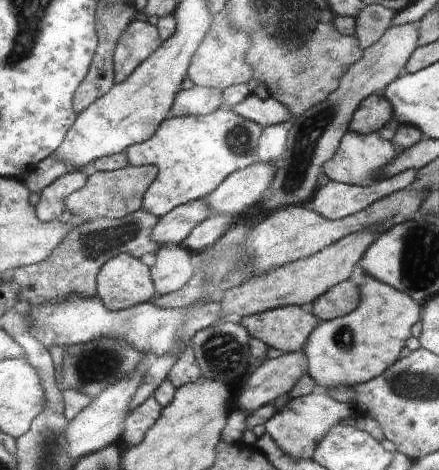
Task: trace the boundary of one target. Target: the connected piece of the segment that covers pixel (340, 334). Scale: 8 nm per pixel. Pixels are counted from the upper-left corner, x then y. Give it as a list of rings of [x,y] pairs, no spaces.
[[[370,277],[359,289],[362,303],[348,315],[320,322],[304,348],[307,373],[328,393],[340,387],[356,388],[383,375],[400,358],[406,340],[414,335],[410,334],[412,324],[421,320],[416,302],[392,285]]]

